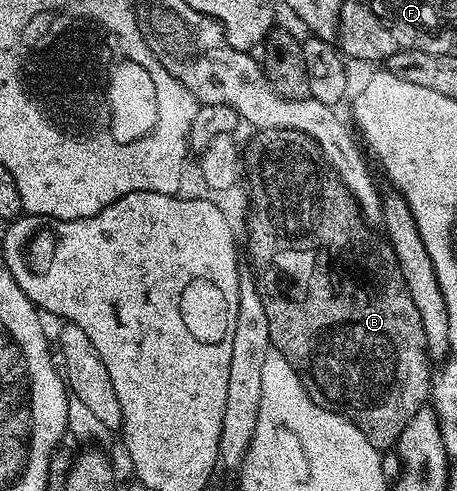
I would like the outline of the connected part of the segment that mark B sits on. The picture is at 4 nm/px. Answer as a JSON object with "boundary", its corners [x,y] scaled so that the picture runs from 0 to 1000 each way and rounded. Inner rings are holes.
{"boundary":[[[584,263],[562,267],[556,283],[532,299],[532,340],[545,346],[545,536],[549,558],[562,570],[562,593],[571,599],[575,631],[584,637],[584,670],[595,713],[615,723],[646,752],[654,776],[672,792],[681,817],[689,825],[716,829],[740,845],[766,853],[775,866],[836,923],[867,912],[869,892],[895,864],[899,849],[923,835],[943,813],[943,717],[934,703],[934,686],[926,678],[926,654],[917,646],[917,629],[908,629],[908,613],[899,613],[899,597],[882,572],[877,542],[871,540],[853,503],[840,485],[823,487],[781,424],[777,401],[751,377],[746,367],[702,316],[700,303],[681,279],[637,263]]]}

